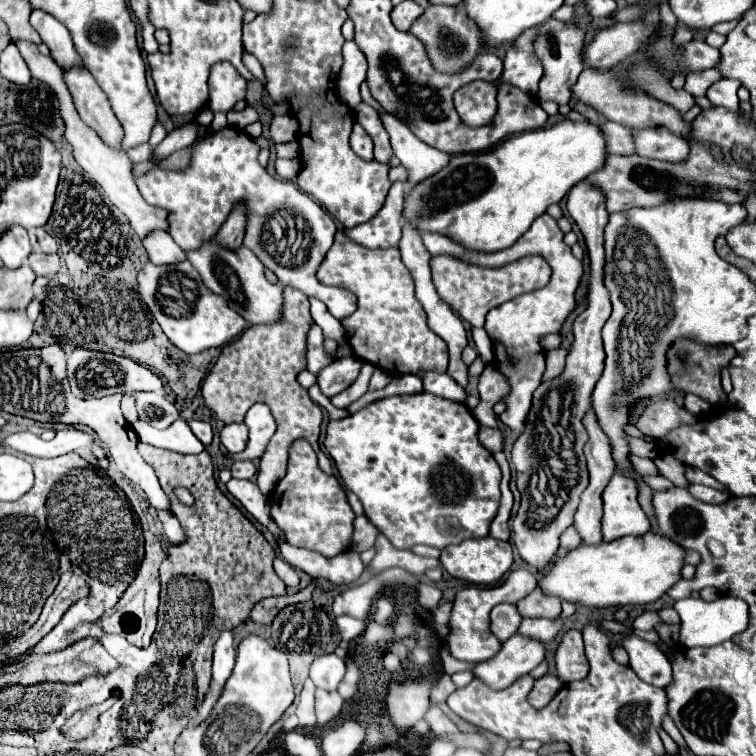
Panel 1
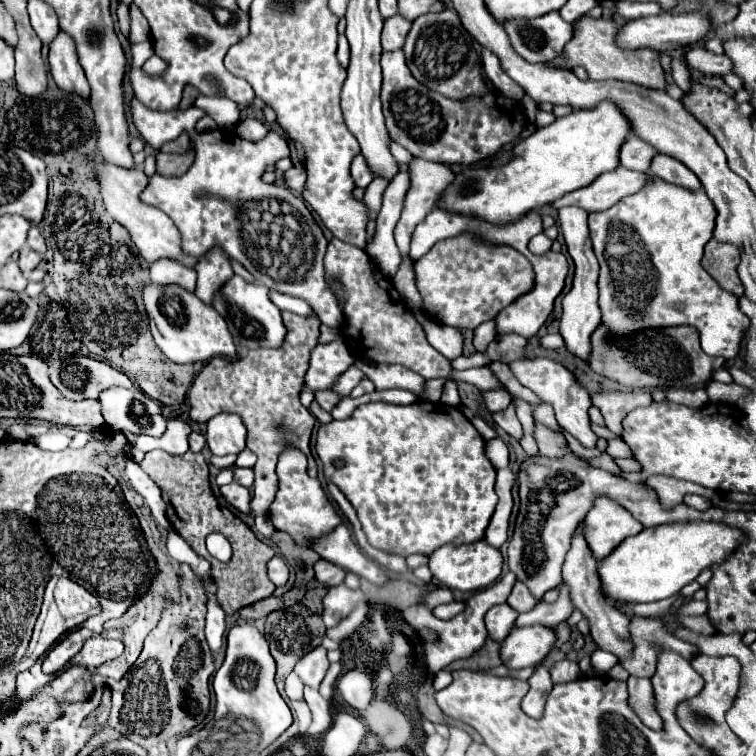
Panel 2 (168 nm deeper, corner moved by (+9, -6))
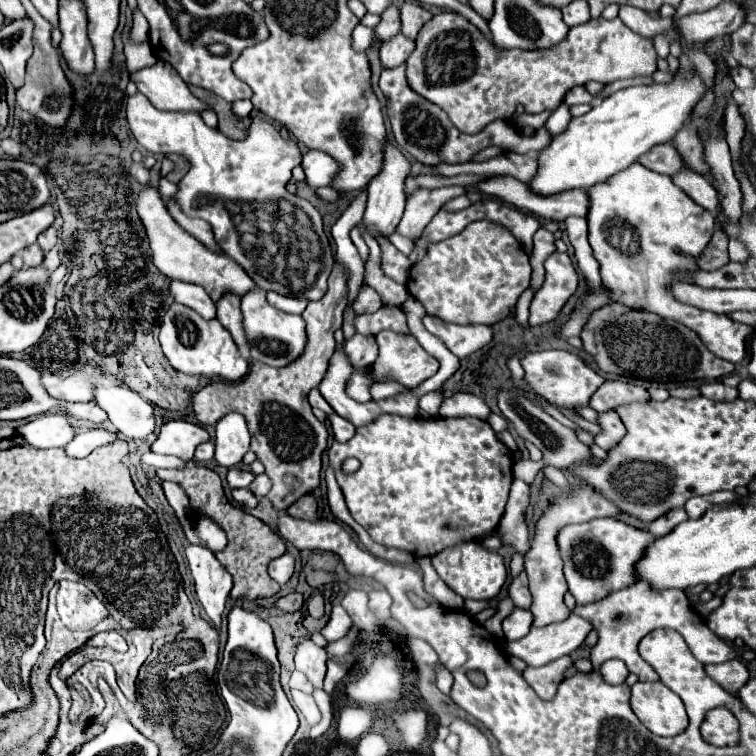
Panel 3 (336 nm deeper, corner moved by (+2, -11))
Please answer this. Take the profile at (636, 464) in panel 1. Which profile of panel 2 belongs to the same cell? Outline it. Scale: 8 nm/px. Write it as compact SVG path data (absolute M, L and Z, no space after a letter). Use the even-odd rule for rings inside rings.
M611 439L607 445L607 453L617 459L617 457L631 457L631 451L627 447L627 443L623 443L623 439Z

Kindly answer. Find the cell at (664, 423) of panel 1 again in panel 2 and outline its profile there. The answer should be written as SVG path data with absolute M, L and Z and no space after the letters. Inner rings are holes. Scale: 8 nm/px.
M619 391L619 393L599 393L593 395L593 405L599 407L599 411L605 417L605 425L615 433L623 433L623 419L627 413L631 413L637 407L651 405L651 393L649 391Z

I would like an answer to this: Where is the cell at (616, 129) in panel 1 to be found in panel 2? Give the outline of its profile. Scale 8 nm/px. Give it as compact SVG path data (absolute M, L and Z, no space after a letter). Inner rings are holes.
M631 135L625 139L621 153L619 153L619 163L627 169L635 169L635 171L649 171L649 163L653 159L657 151L647 145L645 141L641 141L639 137Z

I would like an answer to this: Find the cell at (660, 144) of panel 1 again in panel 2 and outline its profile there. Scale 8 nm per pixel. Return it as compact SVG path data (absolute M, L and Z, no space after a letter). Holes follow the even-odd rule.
M663 153L655 155L655 159L651 161L651 167L649 167L649 173L667 183L685 187L685 189L693 189L693 191L701 189L701 183L693 175L693 171L689 171L681 161L671 159L669 155L663 155Z

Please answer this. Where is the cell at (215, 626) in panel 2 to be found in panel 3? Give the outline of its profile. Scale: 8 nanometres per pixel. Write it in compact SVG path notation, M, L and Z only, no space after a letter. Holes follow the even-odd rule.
M186 546L186 556L192 570L192 578L196 582L198 600L216 624L216 628L220 628L220 616L232 590L232 576L204 546Z

